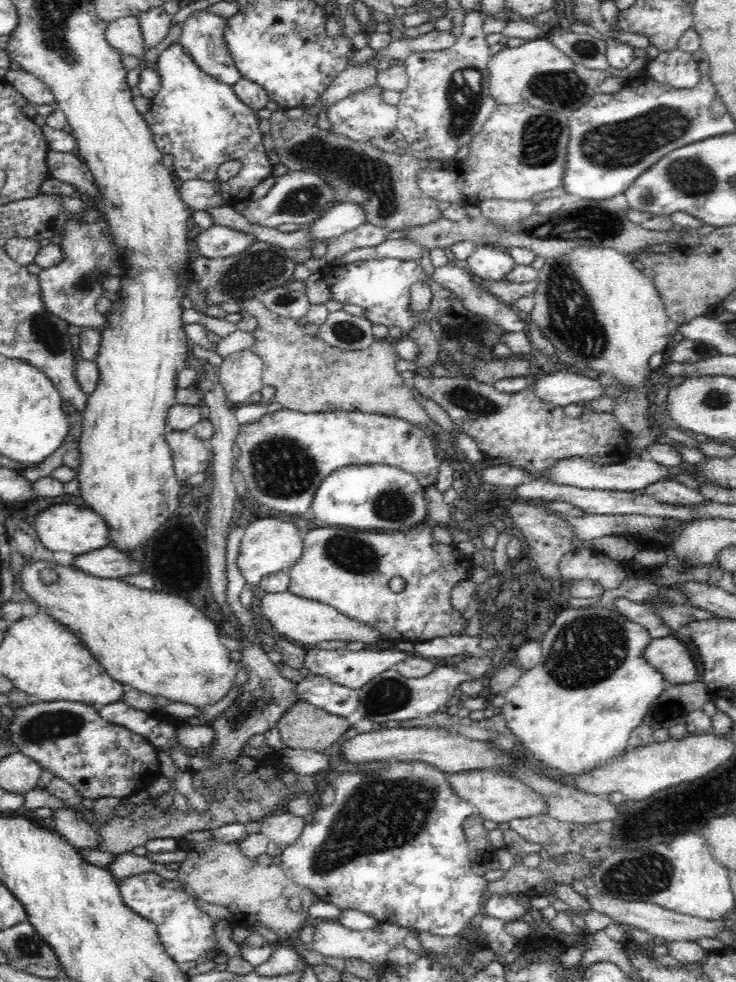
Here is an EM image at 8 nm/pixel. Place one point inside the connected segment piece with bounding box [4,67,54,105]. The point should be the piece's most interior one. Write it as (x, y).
(33, 89)

